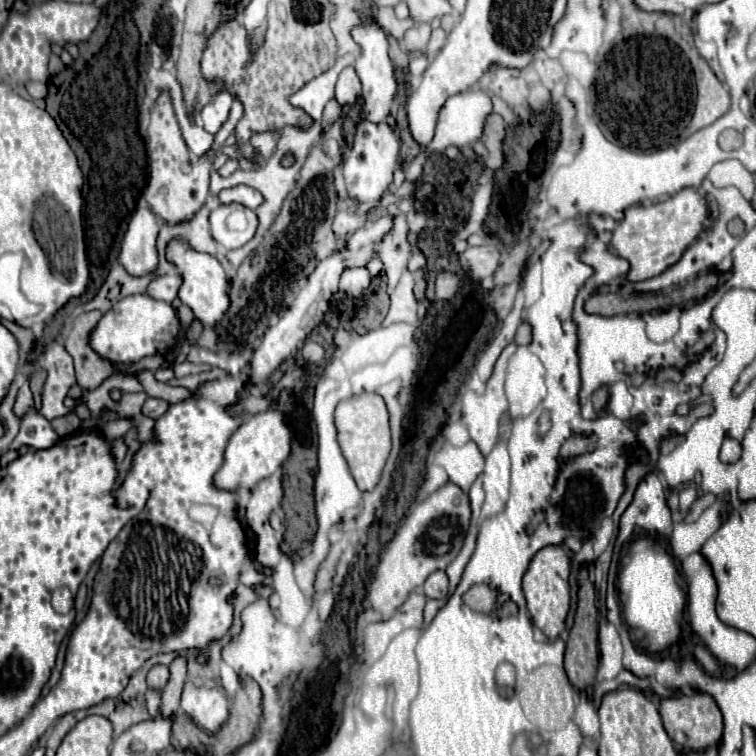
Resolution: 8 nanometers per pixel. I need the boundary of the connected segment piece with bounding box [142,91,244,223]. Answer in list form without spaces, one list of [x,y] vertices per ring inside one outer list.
[[[162,91],[158,95],[156,103],[150,109],[150,123],[148,123],[148,129],[144,133],[144,145],[146,145],[150,175],[148,175],[148,185],[142,191],[142,197],[152,207],[154,213],[158,213],[168,223],[178,223],[178,221],[190,219],[194,215],[194,211],[200,209],[200,205],[204,203],[204,199],[208,195],[210,171],[212,171],[212,163],[216,159],[216,153],[224,145],[224,141],[234,133],[236,123],[240,121],[242,115],[244,115],[244,105],[236,99],[232,103],[232,109],[230,109],[230,117],[228,117],[230,123],[224,123],[220,127],[220,131],[214,135],[212,149],[192,165],[186,141],[184,141],[180,125],[176,121],[176,113],[172,109],[172,99],[170,99],[168,91]]]

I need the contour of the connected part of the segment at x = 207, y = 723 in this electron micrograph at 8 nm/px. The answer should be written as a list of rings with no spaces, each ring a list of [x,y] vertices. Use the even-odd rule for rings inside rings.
[[[186,681],[180,705],[182,711],[198,723],[198,727],[214,733],[224,723],[224,719],[228,719],[230,701],[218,685],[206,687],[194,681]]]

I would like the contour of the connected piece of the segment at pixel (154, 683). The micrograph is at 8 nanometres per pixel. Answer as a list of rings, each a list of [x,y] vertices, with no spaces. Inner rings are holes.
[[[154,665],[150,671],[148,671],[148,687],[154,687],[154,689],[162,689],[166,683],[168,683],[168,667],[166,665]]]

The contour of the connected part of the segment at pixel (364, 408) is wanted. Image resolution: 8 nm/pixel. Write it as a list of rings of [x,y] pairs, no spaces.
[[[362,393],[344,399],[336,407],[334,423],[336,423],[342,455],[348,461],[348,469],[358,489],[360,491],[374,489],[390,453],[390,425],[388,425],[388,411],[384,399],[374,393]]]

